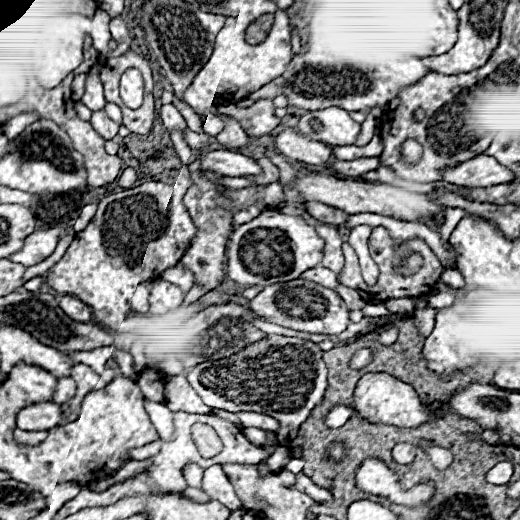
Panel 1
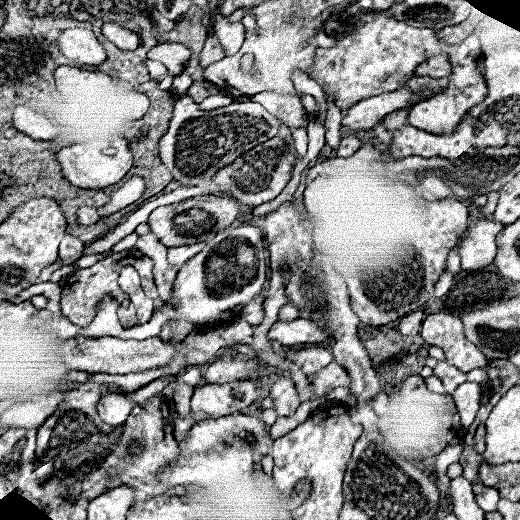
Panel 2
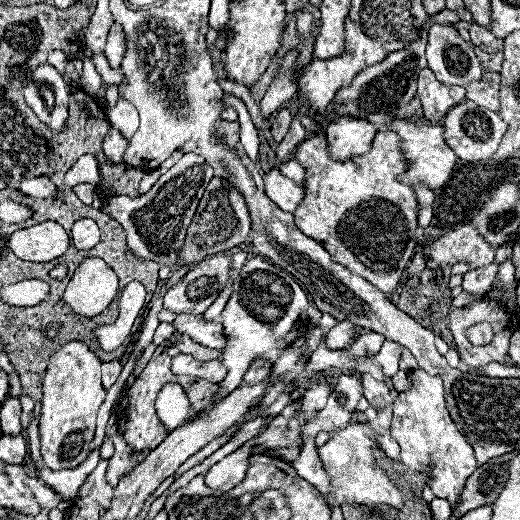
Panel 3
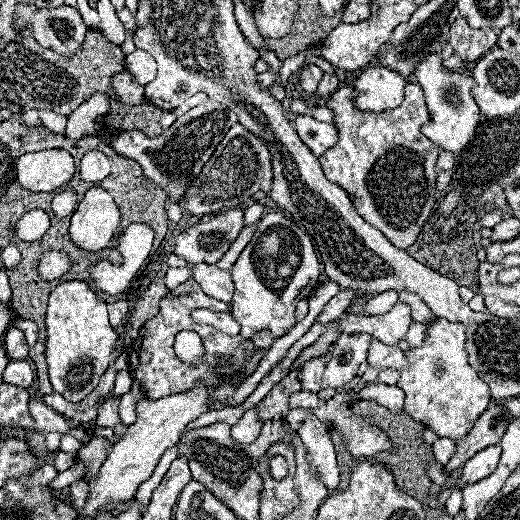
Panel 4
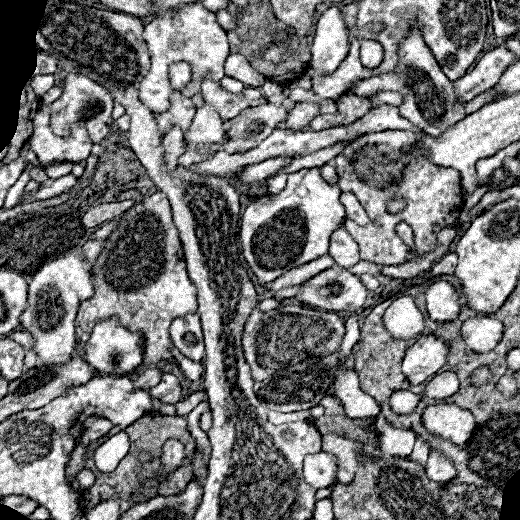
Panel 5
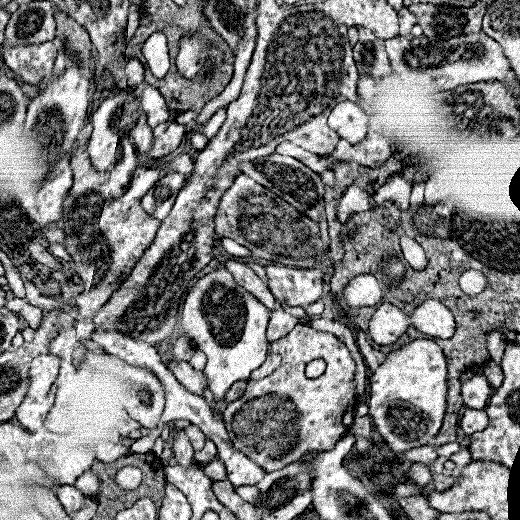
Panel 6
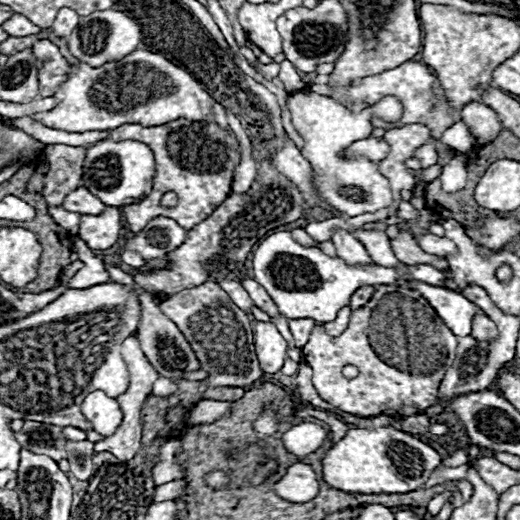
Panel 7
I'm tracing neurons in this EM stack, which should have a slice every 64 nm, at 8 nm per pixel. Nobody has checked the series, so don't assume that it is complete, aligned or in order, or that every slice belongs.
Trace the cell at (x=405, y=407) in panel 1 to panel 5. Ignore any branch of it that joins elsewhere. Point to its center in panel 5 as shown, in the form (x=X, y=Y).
(x=422, y=359)

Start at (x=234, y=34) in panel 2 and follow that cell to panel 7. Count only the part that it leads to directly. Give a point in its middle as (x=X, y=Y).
(x=104, y=413)

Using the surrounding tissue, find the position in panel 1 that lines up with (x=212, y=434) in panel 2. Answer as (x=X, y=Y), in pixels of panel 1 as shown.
(x=347, y=95)

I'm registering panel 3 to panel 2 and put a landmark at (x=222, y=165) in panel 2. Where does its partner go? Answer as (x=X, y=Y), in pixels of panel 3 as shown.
(x=189, y=232)

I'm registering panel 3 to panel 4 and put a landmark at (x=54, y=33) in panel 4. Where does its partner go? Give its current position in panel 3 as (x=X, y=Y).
(x=38, y=92)

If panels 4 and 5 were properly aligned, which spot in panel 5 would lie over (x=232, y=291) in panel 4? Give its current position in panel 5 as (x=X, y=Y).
(x=333, y=231)

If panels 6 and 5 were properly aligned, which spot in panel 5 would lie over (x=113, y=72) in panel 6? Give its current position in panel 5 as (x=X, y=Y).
(x=81, y=386)

